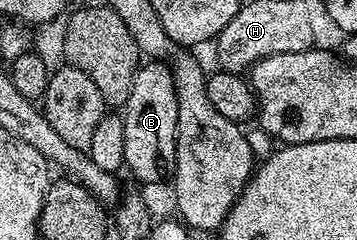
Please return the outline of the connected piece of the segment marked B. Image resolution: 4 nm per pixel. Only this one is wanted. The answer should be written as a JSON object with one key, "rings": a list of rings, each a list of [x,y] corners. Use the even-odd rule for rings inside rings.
{"rings":[[[150,59],[139,68],[124,106],[125,168],[148,184],[173,178],[178,142],[178,99],[174,71],[165,61]]]}

